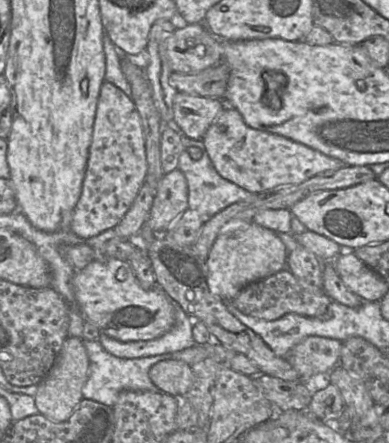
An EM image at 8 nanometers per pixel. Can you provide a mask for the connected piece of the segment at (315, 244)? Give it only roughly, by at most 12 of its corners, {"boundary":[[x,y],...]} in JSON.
{"boundary":[[313,231],[277,234],[288,254],[298,244],[322,261],[355,249]]}

